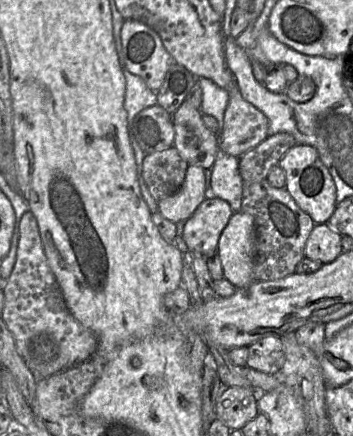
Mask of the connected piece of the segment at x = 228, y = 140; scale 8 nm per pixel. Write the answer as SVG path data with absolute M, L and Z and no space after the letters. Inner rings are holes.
M235 78L226 90L229 104L224 115L224 128L218 136L219 148L239 158L268 137L269 120L242 97Z

